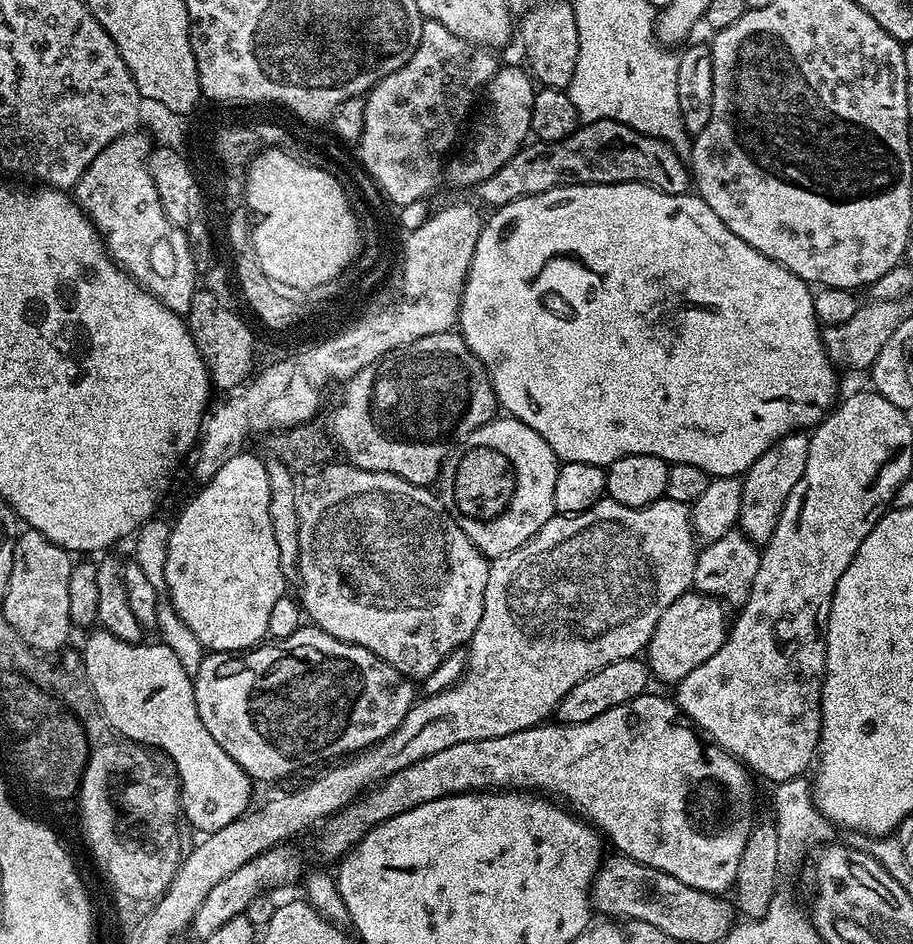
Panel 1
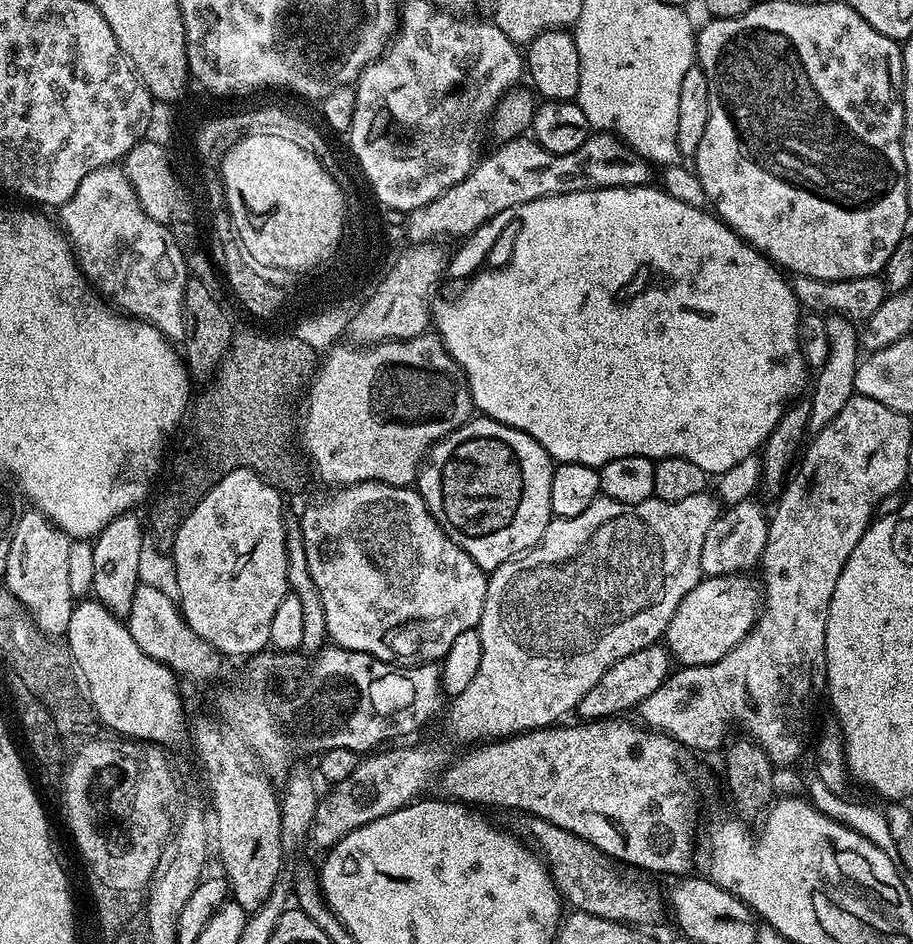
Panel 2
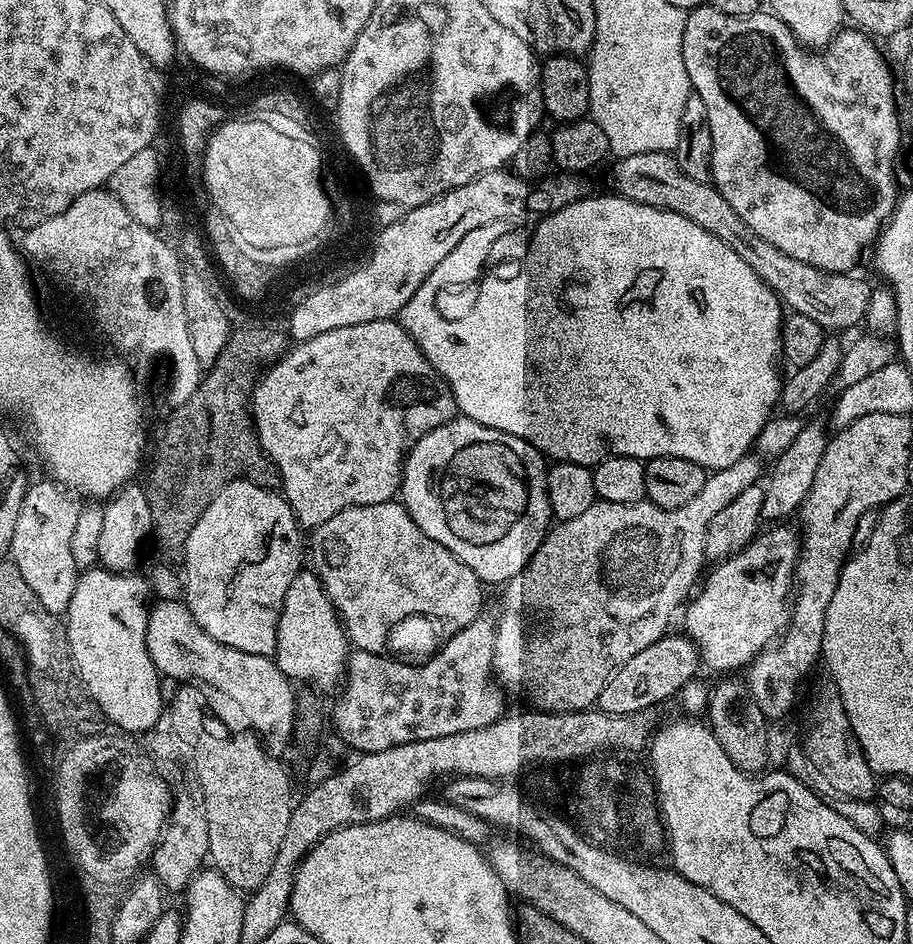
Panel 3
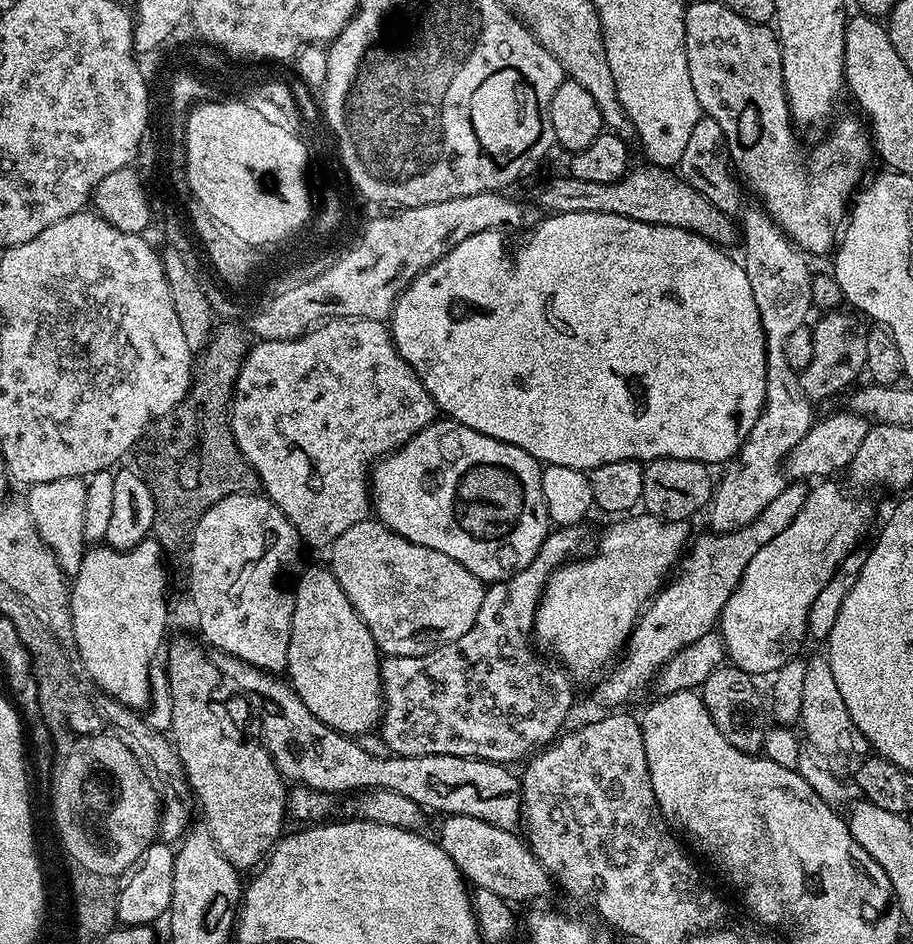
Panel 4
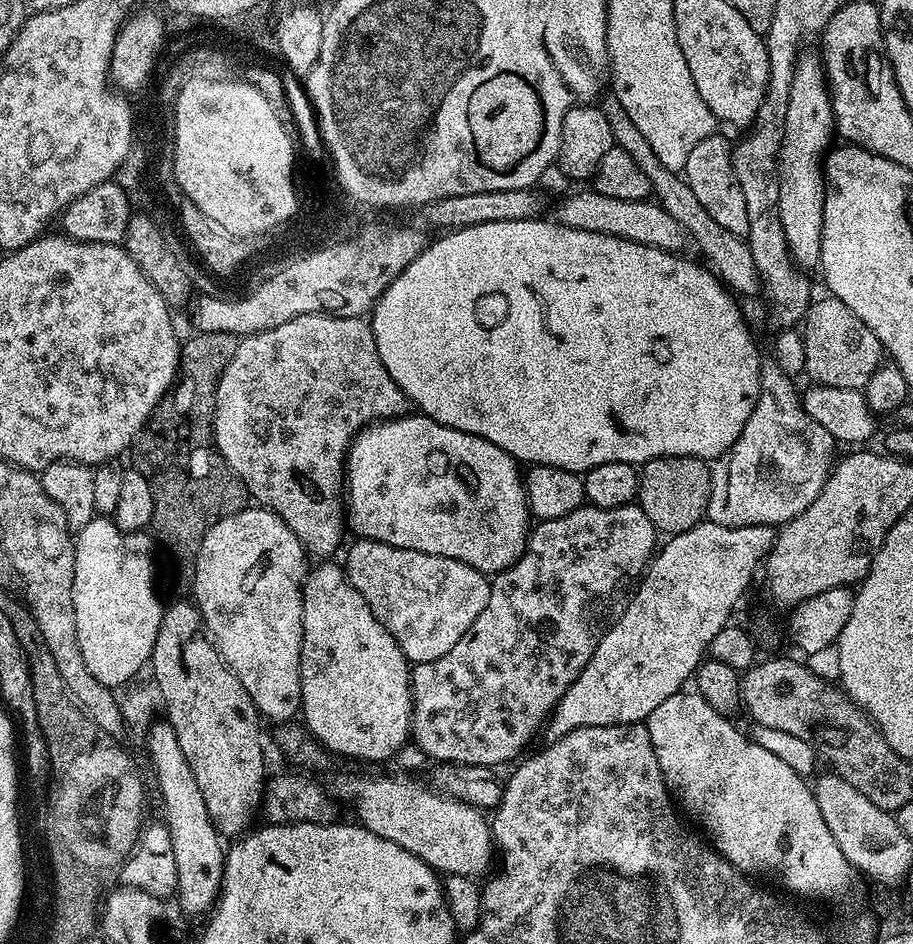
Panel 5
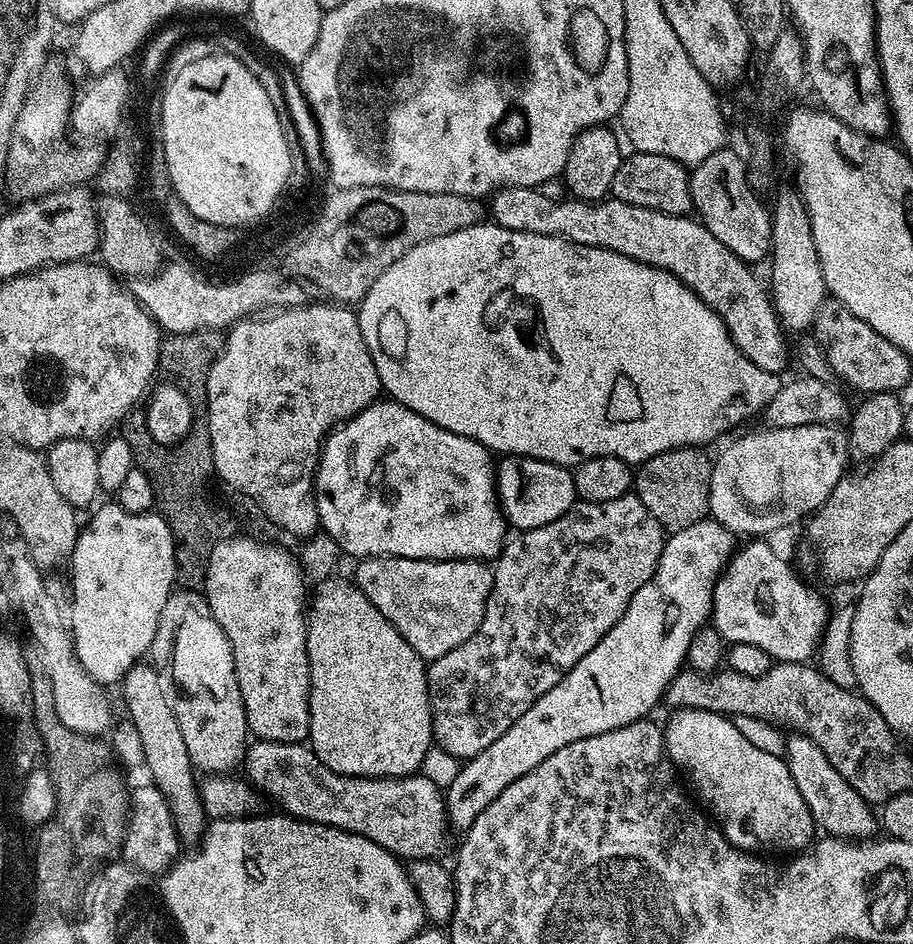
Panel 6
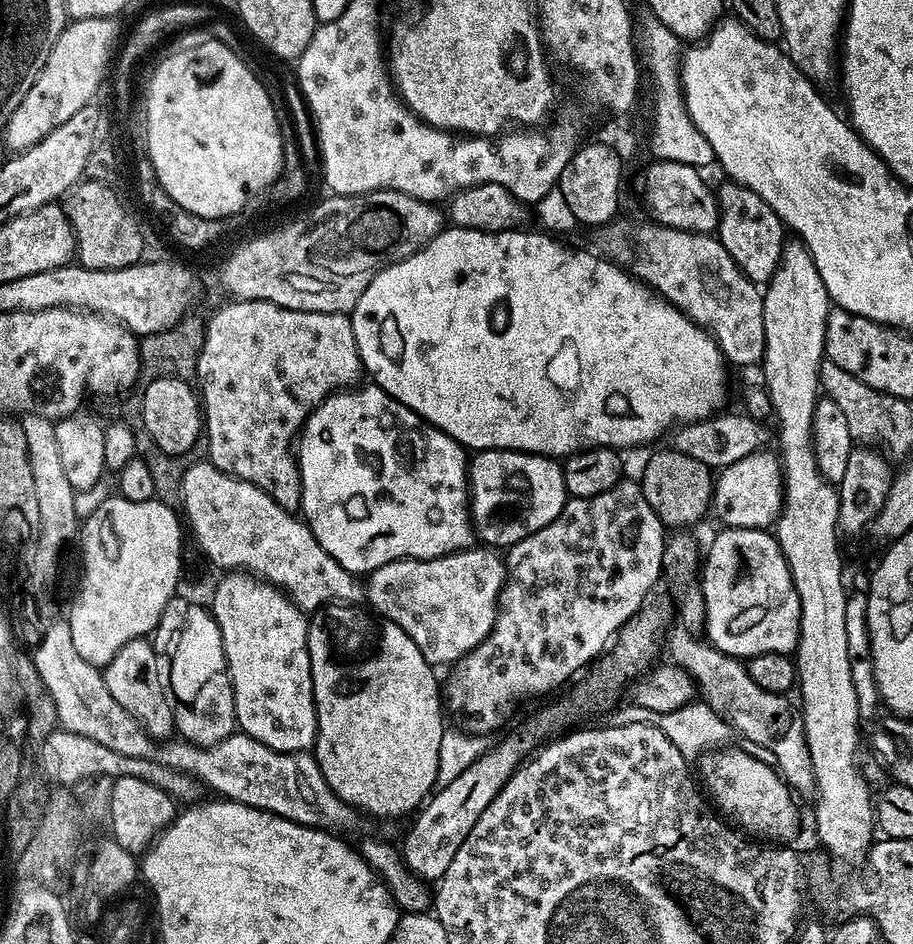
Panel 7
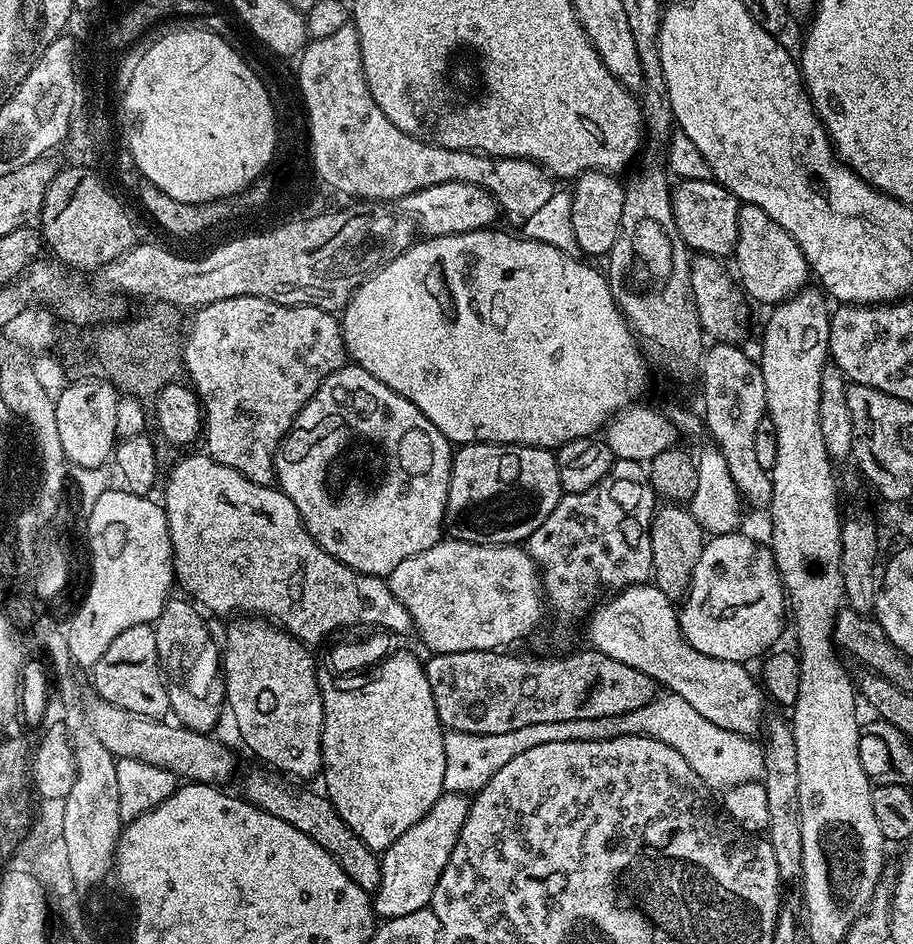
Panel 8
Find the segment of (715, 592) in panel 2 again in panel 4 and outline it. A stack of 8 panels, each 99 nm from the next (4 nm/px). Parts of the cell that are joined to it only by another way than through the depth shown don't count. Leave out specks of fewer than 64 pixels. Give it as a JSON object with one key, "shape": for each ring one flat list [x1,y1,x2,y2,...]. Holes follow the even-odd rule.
{"shape":[[828,478,817,483,809,491,804,509,774,538,774,542,766,542,754,558,750,558,750,566,742,574,735,590,730,594,726,606,720,612,718,631,724,639,724,651,727,659,735,667,748,672,754,678,767,674,775,674,788,660,795,657,801,650,800,643,806,640,808,615,814,606,814,598,822,594,822,590,830,582,830,578,838,570,838,566,861,543,864,531,872,520,872,508,864,500,843,492,835,479]]}

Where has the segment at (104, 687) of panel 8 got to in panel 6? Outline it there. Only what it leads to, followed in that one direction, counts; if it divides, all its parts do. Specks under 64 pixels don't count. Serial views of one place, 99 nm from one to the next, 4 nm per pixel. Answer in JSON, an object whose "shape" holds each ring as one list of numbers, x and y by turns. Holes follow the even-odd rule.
{"shape":[[148,662,135,664,125,674,122,681,123,688,124,704,128,707,132,728,136,731,136,740,144,751,142,763,150,768,153,784,164,795,170,806,176,832,181,841,199,841,204,835,206,815,203,802,200,800,198,776,192,767,190,750,186,750,186,741,182,739,178,718,174,718,174,710,170,710,170,702,166,702,166,690,162,690,162,682,158,682,156,669]]}

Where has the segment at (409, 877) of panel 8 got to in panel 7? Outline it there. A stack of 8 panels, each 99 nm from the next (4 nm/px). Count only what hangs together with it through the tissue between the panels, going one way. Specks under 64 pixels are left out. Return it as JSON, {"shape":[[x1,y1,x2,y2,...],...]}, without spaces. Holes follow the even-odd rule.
{"shape":[[645,603,635,616,624,623,624,627,616,633,610,651,587,669,588,677,577,686,569,700,560,700,557,704,546,705,529,722,528,728,532,732,526,733,525,736,516,736,513,740,504,740,497,748,496,745,489,747,488,751,481,754,481,757,472,766,468,766,454,782,450,783,450,786,436,788,429,795,423,807,415,813,416,821,409,826,408,833,404,836,404,844,402,843,404,864,414,875,425,882,440,881,446,874,450,862,454,862,454,854,458,854,458,846,466,842,466,834,470,834,470,830,474,830,474,822,482,818,482,810,490,806,498,790,506,786,514,770,524,763,529,753,537,747,538,742,547,741,549,737,561,730,571,729,575,725,572,723,579,716,588,716,591,712,607,713,617,703,615,700,620,687,624,683,625,687,630,678,635,678,653,667,657,659,656,651,659,648,661,651,662,641,669,631,670,623,668,624,667,610,660,604,652,603]]}

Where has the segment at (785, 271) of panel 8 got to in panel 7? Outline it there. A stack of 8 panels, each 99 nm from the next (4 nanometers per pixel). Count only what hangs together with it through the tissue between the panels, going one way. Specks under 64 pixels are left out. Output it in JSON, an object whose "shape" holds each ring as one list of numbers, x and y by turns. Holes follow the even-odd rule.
{"shape":[[724,182,716,192,716,201,720,207,720,227,718,238,722,246,734,258,734,262,757,286,767,285,780,265,780,252,786,243,786,225,778,218,754,190,744,184]]}

